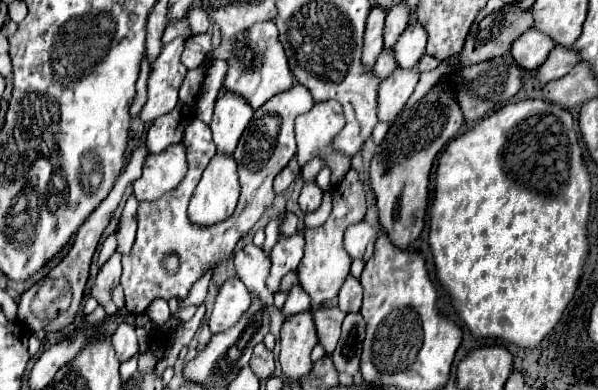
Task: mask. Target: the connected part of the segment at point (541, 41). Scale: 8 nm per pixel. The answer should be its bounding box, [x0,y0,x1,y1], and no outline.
[511,29,555,71]

